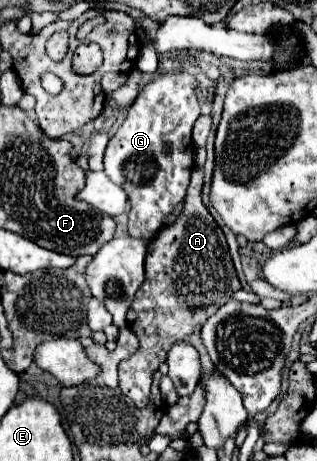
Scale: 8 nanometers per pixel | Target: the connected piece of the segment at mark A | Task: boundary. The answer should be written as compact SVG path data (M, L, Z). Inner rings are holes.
M195 169L181 215L173 225L161 229L149 245L149 255L145 259L145 281L127 313L127 325L139 337L141 347L135 355L120 363L118 382L122 395L128 397L138 409L148 404L155 365L161 365L167 359L167 353L175 341L191 343L201 355L205 377L215 375L215 365L209 359L199 333L205 321L215 315L215 311L225 305L235 291L241 289L225 235L201 201L201 185L203 169Z

